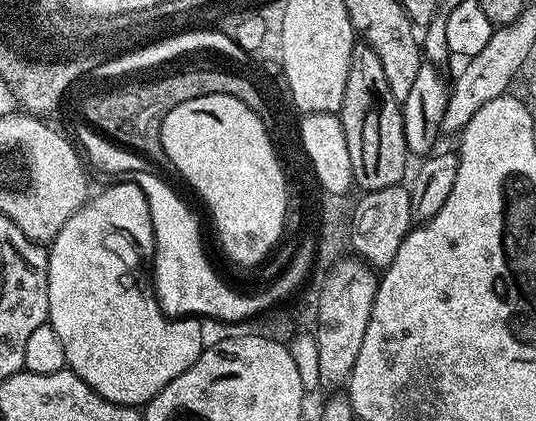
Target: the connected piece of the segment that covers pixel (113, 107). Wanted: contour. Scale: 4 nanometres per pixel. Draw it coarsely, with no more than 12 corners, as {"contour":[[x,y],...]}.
{"contour":[[192,68],[112,86],[88,104],[91,127],[163,161],[160,127],[190,98],[225,92],[262,110],[234,70]]}

